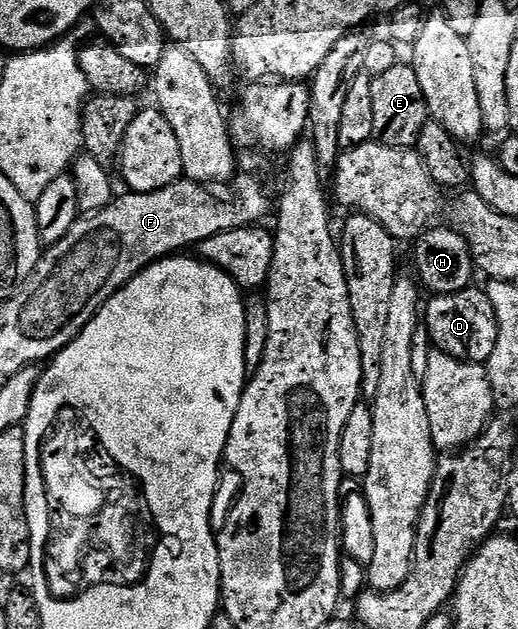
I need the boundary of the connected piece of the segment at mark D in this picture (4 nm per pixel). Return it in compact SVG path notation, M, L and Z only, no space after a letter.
M471 286L458 293L435 295L424 308L424 326L429 330L435 349L453 358L483 365L495 351L499 322L487 291Z

